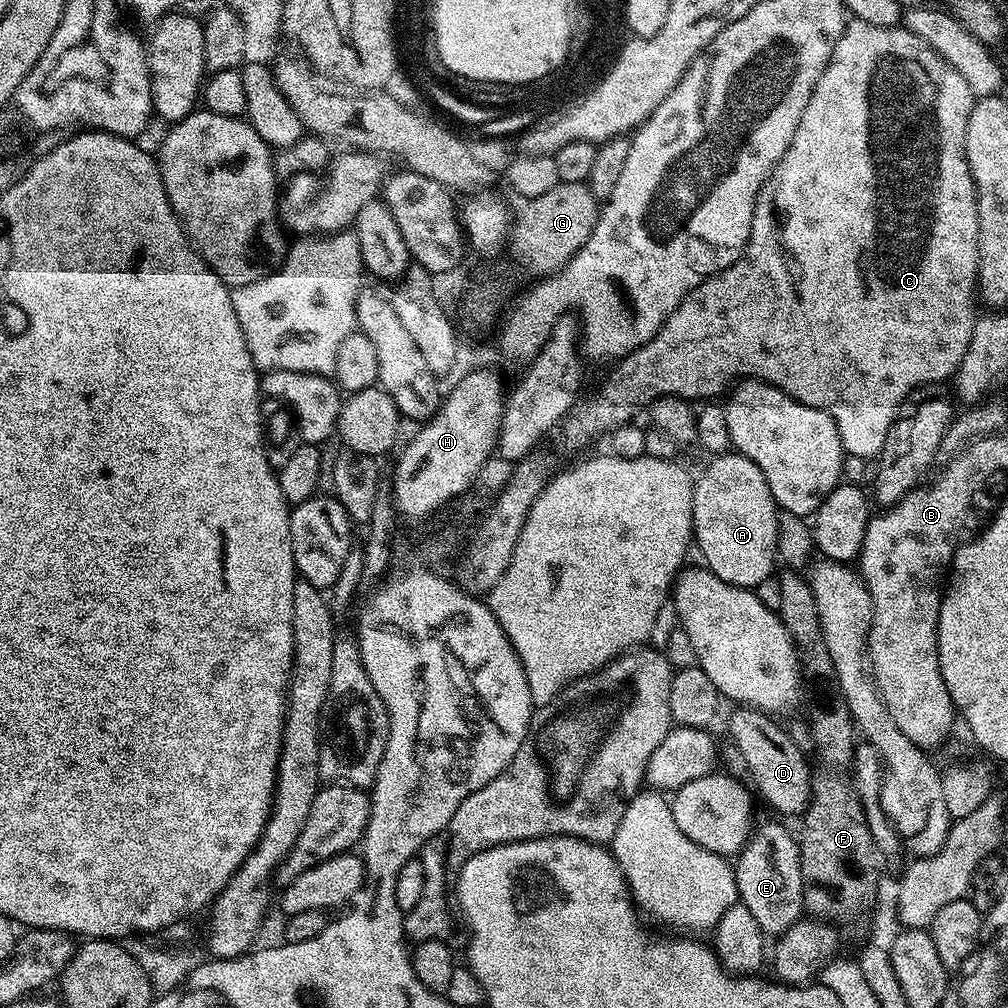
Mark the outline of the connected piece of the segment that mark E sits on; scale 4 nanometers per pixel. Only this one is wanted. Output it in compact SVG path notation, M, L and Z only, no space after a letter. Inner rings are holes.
M770 820L753 829L734 862L737 897L761 926L766 936L779 936L803 915L804 879L801 876L799 841Z

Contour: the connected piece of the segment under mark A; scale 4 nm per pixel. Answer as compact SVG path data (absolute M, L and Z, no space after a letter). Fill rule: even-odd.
M729 450L723 456L712 456L704 473L694 480L692 490L692 531L694 544L704 555L703 563L722 582L736 588L755 589L756 585L773 575L778 557L778 505L762 478L762 470L741 456Z

